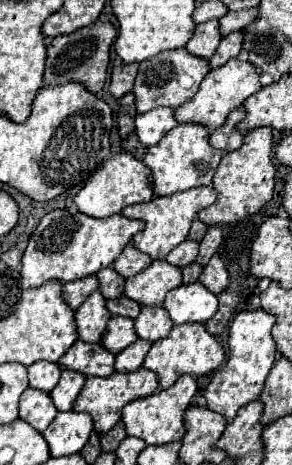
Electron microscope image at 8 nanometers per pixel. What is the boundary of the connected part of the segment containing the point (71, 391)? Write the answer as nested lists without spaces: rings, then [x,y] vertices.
[[[62,370],[60,382],[56,384],[56,388],[50,392],[54,406],[64,412],[64,410],[72,410],[74,400],[78,398],[82,386],[86,382],[84,374],[74,374],[74,370]]]

